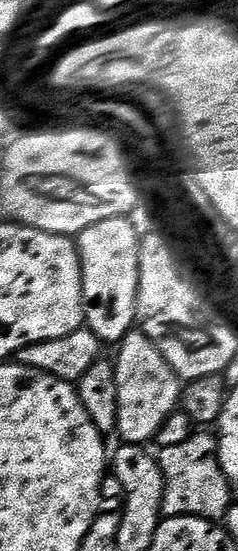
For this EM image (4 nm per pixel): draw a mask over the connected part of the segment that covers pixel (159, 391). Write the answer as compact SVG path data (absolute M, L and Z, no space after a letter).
M140 330L128 332L116 345L115 386L119 386L119 414L116 435L121 444L145 446L156 441L159 430L173 412L178 411L183 391L183 381L163 358L161 351Z

